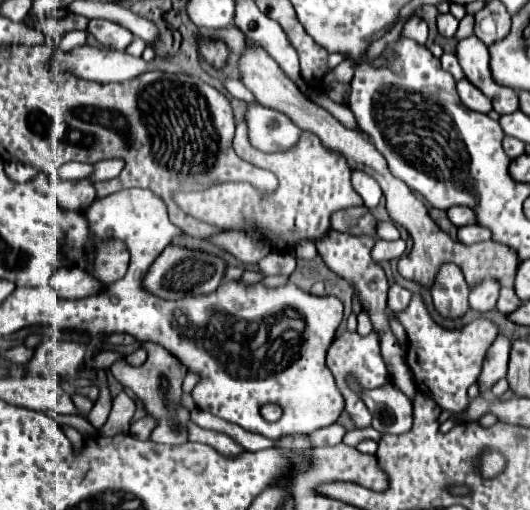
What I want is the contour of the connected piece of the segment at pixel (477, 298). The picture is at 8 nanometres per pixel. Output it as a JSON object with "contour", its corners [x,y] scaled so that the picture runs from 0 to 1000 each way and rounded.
{"contour":[[[911,547],[908,555],[900,555],[896,563],[889,563],[889,575],[885,575],[885,598],[908,614],[915,610],[926,610],[938,594],[938,582],[942,582],[942,567],[945,567],[945,555],[934,551],[934,547]]]}

